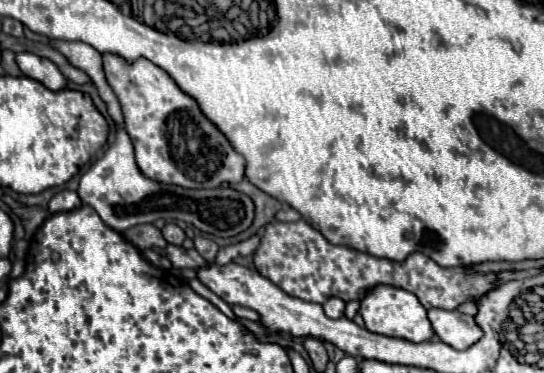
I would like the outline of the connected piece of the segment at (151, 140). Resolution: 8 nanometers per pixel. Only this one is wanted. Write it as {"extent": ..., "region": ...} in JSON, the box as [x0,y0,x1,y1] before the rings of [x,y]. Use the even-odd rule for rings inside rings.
{"extent":[103,53,245,189],"region":[[[103,53],[103,67],[105,67],[107,83],[111,85],[111,89],[121,101],[125,129],[133,139],[135,159],[145,177],[161,183],[181,185],[187,189],[211,189],[211,187],[219,187],[221,183],[239,183],[245,177],[243,155],[239,155],[231,147],[229,139],[201,113],[197,101],[179,89],[179,85],[171,79],[167,71],[153,65],[149,59],[139,57],[137,61],[127,63],[123,57],[113,53]]]}

